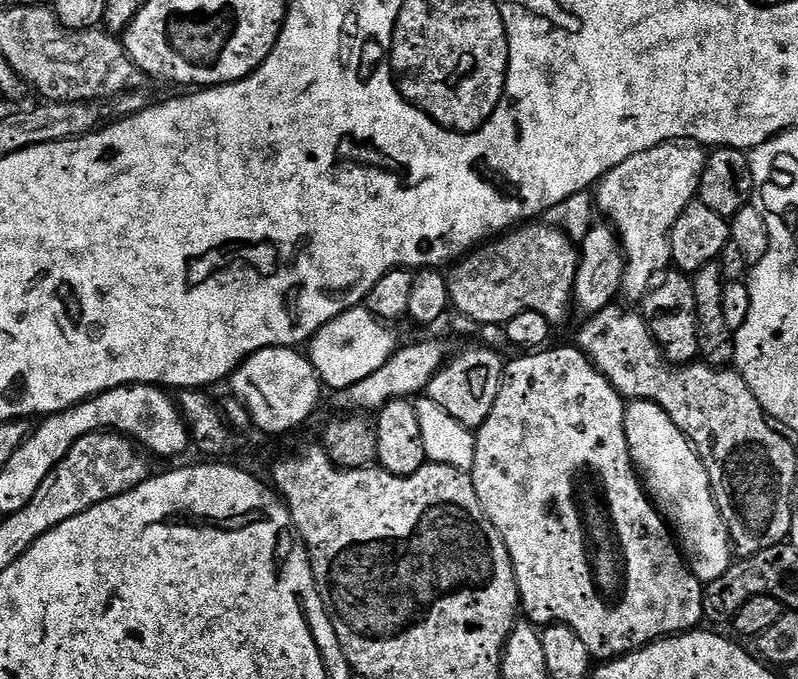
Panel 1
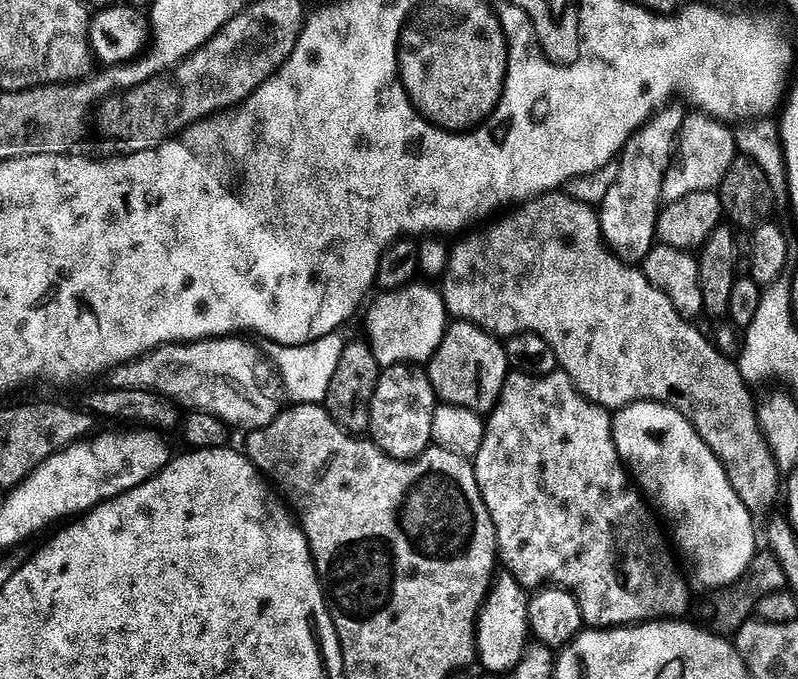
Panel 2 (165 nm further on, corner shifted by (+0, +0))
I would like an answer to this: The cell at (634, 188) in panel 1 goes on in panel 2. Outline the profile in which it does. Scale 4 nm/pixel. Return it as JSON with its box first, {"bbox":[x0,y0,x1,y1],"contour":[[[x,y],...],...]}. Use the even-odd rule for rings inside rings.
{"bbox":[662,114,737,203],"contour":[[[703,114],[685,115],[680,139],[676,145],[675,157],[662,182],[663,203],[678,202],[678,198],[686,194],[698,194],[719,189],[722,178],[726,178],[726,170],[730,170],[737,155],[735,131],[725,121],[715,120],[713,116]]]}

